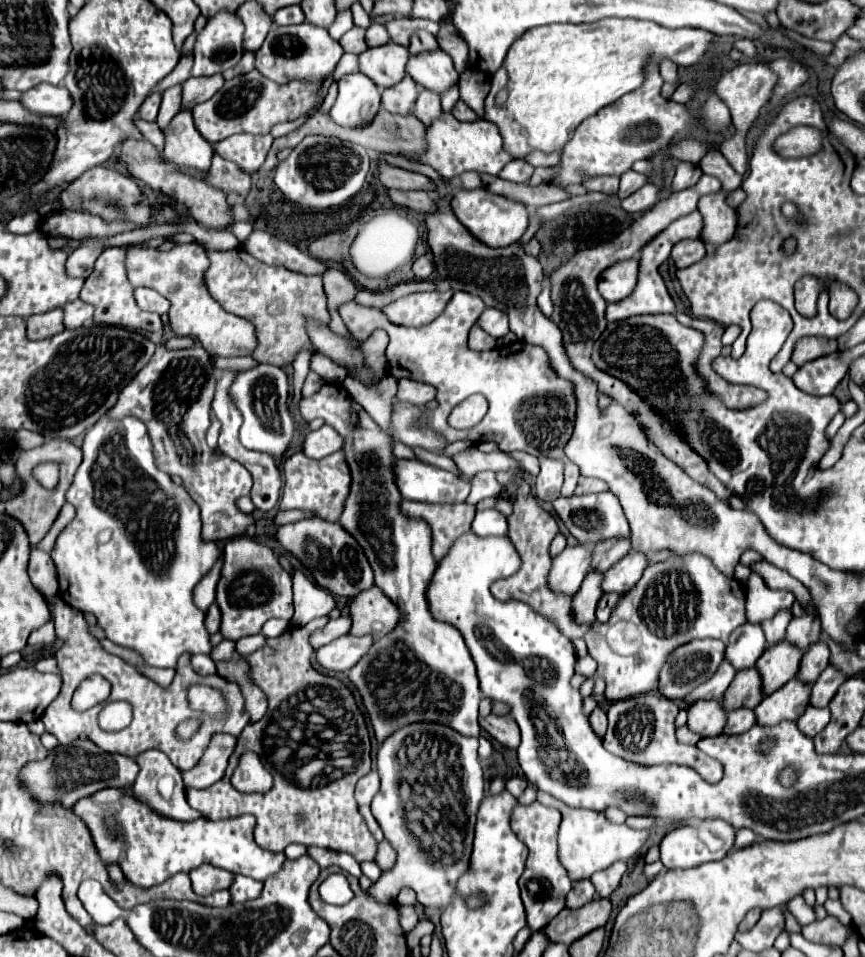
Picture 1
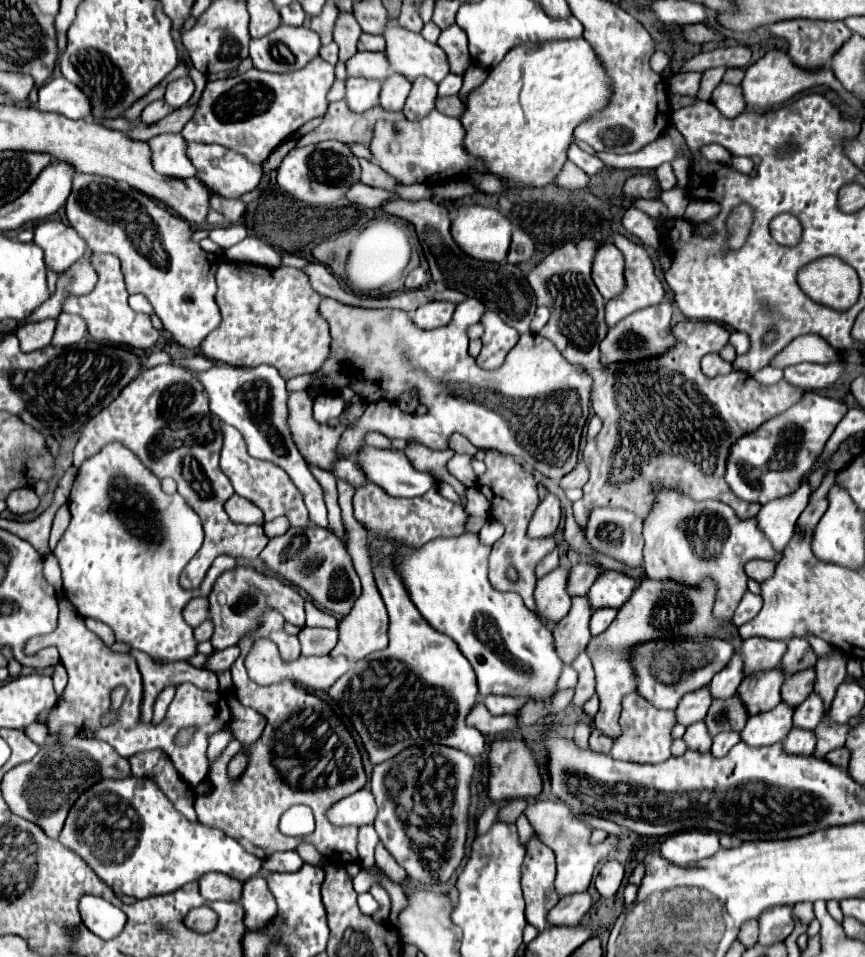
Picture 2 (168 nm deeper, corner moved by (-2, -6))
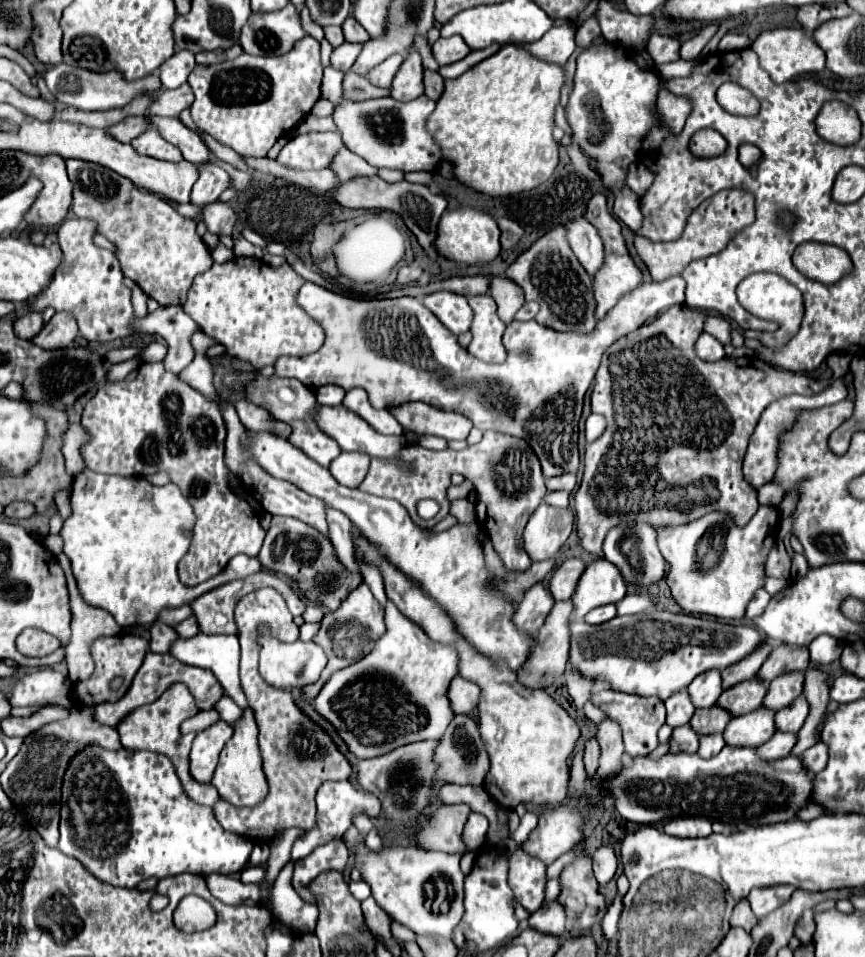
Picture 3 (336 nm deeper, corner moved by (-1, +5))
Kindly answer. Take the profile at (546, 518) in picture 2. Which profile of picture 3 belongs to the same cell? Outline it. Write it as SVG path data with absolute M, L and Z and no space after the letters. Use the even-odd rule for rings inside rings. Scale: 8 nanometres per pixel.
M542 503L524 529L524 549L532 561L554 559L572 533L574 513Z

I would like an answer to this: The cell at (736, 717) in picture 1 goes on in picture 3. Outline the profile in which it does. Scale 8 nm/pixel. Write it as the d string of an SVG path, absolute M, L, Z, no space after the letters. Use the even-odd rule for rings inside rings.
M704 735L700 737L700 747L698 747L698 755L700 757L714 757L720 753L720 749L724 747L724 739L722 735Z

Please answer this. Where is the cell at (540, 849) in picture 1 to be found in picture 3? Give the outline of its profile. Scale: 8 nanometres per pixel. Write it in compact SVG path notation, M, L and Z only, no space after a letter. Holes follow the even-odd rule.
M522 849L514 851L510 857L510 889L514 891L516 901L528 911L534 913L542 907L544 887L546 887L546 865L530 857Z

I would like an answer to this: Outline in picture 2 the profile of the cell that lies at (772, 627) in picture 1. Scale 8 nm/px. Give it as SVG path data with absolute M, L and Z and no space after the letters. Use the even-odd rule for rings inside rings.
M755 636L755 638L743 640L741 648L743 648L743 660L749 668L747 670L747 676L749 676L749 672L777 668L787 650L787 644L783 640L765 640Z

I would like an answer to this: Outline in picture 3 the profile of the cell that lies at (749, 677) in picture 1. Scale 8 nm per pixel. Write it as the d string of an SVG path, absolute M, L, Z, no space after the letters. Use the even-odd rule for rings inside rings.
M714 705L710 709L698 709L690 719L690 725L698 735L712 735L712 733L722 733L730 719L732 715L728 711Z

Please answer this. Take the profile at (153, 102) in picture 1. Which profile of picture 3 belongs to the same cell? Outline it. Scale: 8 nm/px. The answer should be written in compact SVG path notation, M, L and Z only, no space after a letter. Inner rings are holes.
M184 83L178 89L162 91L156 97L156 101L152 101L152 105L148 107L148 113L150 115L164 115L164 117L178 117L184 109L190 109L192 103L194 103L192 87L188 83Z

